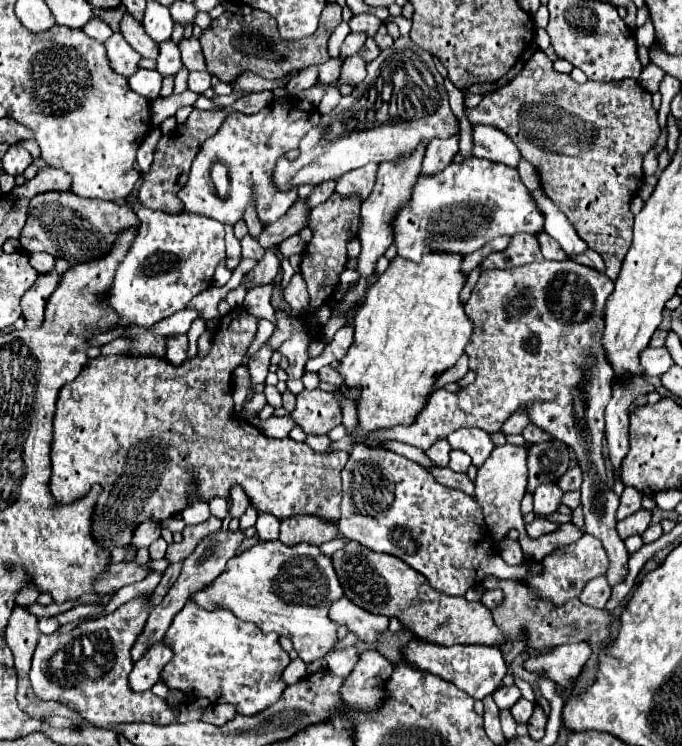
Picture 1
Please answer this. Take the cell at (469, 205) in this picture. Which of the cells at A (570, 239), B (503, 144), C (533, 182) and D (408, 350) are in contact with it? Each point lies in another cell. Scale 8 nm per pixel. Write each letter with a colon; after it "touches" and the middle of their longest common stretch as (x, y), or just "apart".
A: touches (536, 209)
B: touches (495, 161)
C: touches (521, 180)
D: touches (429, 253)

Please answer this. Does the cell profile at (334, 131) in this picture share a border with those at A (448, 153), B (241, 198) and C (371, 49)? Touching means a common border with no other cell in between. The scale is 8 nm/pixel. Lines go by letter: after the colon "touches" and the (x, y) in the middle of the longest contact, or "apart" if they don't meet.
A: touches (442, 137)
B: touches (271, 178)
C: touches (376, 57)

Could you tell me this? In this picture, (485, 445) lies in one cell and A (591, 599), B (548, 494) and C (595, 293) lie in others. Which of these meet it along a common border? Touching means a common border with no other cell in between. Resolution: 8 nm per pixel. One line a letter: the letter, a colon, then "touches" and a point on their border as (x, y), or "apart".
A: apart
B: apart
C: touches (469, 427)

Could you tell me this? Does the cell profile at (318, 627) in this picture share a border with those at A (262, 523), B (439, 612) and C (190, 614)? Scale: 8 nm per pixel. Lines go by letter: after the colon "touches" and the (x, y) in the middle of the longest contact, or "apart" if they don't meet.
A: touches (268, 540)
B: touches (337, 576)
C: touches (235, 615)

